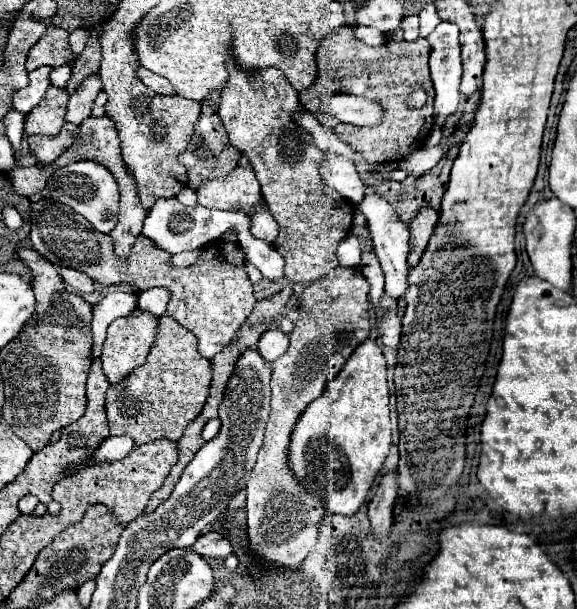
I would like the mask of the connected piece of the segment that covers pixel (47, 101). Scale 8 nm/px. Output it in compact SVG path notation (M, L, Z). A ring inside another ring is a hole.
M49 86L45 98L27 114L25 132L41 136L57 136L65 124L69 94L61 88Z

